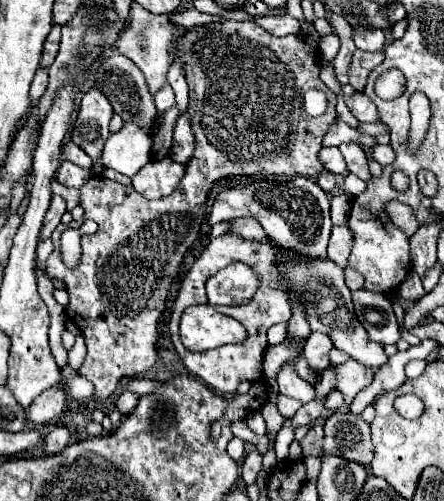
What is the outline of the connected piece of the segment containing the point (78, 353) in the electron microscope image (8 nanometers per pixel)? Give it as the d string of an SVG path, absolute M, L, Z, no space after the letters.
M77 336L75 346L69 350L69 362L71 362L71 368L73 368L75 372L81 368L83 360L85 360L85 354L87 354L87 350L85 350L85 342L83 342L81 336Z

